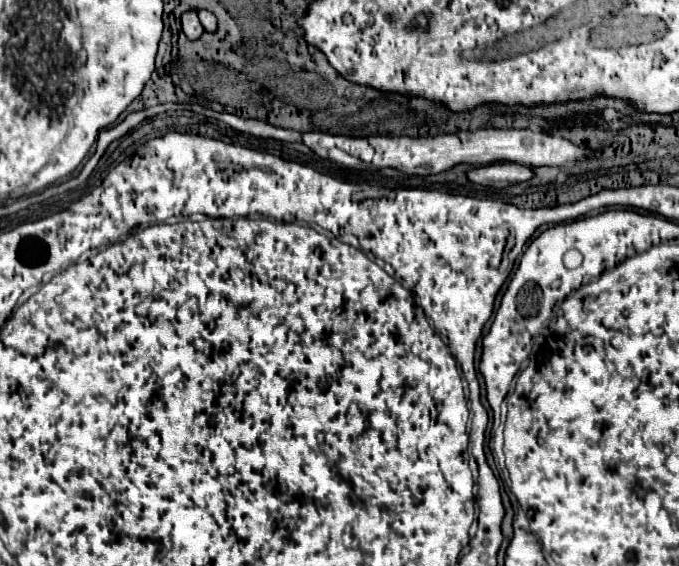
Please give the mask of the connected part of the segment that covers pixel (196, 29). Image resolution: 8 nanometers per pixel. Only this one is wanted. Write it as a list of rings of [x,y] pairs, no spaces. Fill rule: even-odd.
[[[195,9],[185,11],[181,17],[181,23],[183,23],[183,33],[187,35],[187,39],[193,41],[193,39],[199,39],[203,35],[203,25],[199,23]]]

